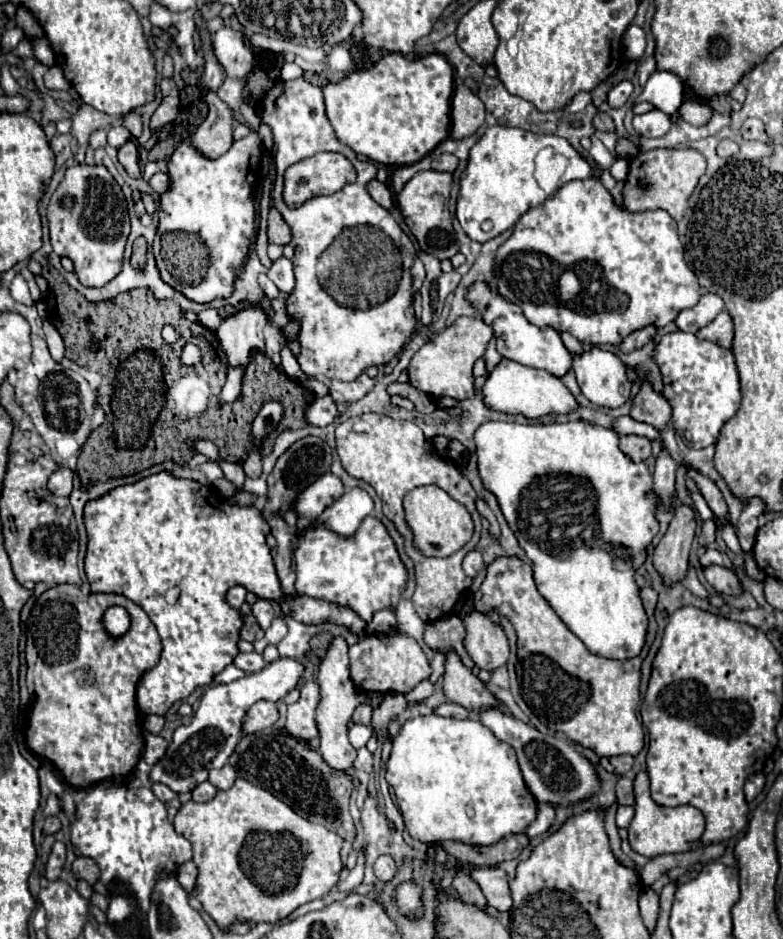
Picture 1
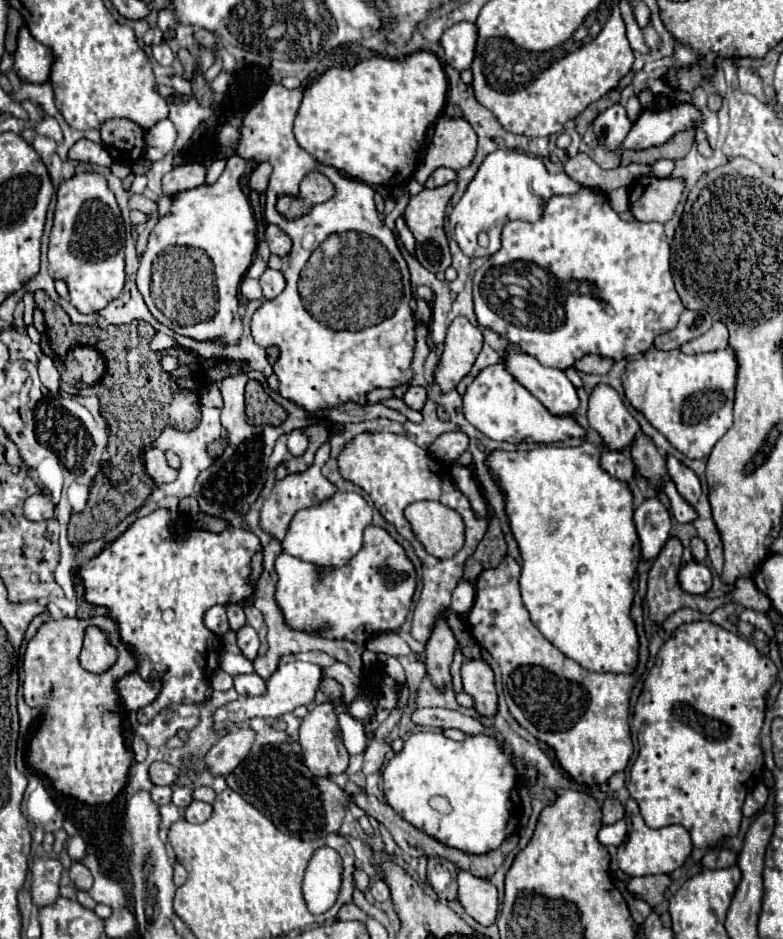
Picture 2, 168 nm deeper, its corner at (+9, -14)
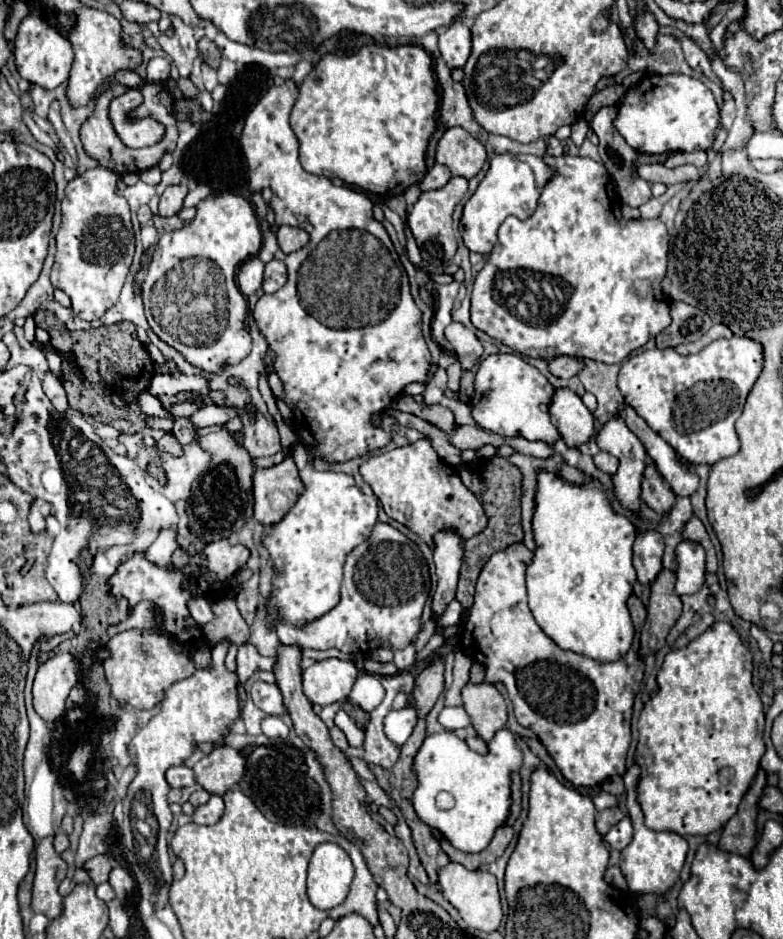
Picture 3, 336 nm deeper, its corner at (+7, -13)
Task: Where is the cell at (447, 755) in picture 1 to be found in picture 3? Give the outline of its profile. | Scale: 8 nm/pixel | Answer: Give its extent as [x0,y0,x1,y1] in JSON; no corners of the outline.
[411,728,523,852]

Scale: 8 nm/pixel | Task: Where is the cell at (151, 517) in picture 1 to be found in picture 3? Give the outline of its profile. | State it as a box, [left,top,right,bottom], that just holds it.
[107,538,251,654]

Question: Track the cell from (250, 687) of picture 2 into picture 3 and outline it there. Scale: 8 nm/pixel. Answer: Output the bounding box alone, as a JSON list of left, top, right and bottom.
[251,680,285,714]

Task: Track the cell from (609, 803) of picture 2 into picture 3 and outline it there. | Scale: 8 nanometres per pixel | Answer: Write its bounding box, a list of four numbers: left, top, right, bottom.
[597,806,625,836]

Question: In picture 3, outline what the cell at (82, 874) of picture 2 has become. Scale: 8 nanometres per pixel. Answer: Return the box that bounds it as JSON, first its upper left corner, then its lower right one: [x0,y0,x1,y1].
[83,856,111,884]

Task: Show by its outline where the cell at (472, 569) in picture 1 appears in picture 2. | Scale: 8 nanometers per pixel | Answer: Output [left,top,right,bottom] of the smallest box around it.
[449,581,475,615]

